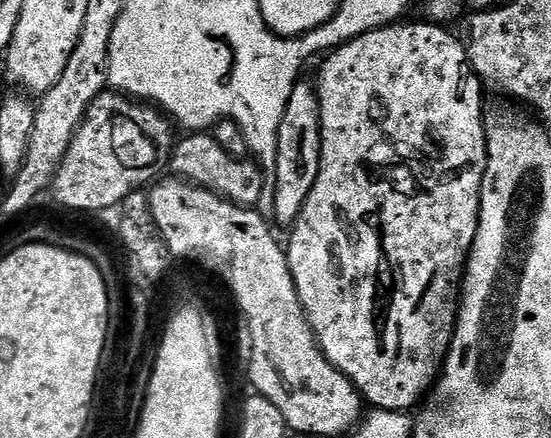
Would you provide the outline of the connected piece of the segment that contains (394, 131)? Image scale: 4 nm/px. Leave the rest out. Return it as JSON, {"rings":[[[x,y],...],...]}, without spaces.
{"rings":[[[397,23],[370,31],[341,45],[339,49],[333,49],[319,62],[320,78],[315,78],[314,84],[320,100],[320,170],[314,191],[310,191],[298,219],[290,227],[289,233],[292,234],[288,241],[286,237],[290,275],[294,275],[298,299],[312,332],[316,334],[320,350],[335,369],[342,371],[342,375],[356,384],[356,390],[367,404],[369,401],[369,406],[390,411],[412,411],[425,400],[443,370],[448,350],[452,348],[452,334],[456,332],[456,319],[460,312],[464,270],[478,231],[480,192],[488,166],[486,112],[484,97],[480,94],[482,82],[468,61],[463,40],[448,33],[452,31],[445,26],[435,23],[404,24]]]}

